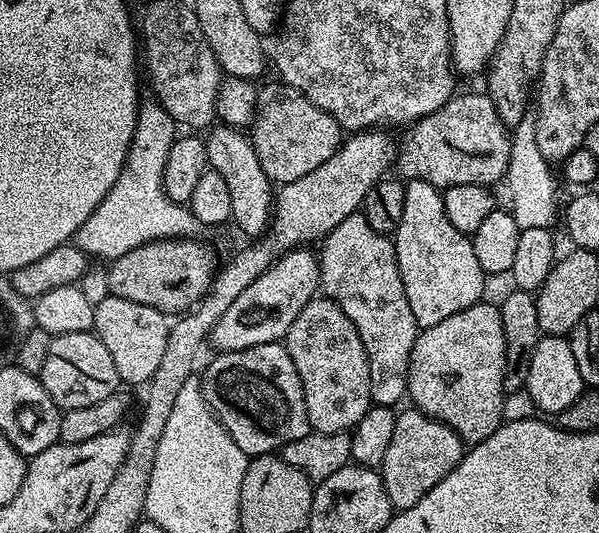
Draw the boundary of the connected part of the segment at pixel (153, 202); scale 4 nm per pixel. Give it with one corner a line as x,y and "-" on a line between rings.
143,100
139,104
138,118
134,128
134,142
130,145
126,162
120,171
120,179
116,179
116,183
112,183
112,191
108,191
108,195
104,195
100,207
96,207
96,211
92,211
92,215
88,215
86,222
74,232
72,243
77,249
84,250
91,258
106,257
105,260
111,262
120,255
128,255
128,251
149,241
167,241
169,237
193,238
197,234
194,232
199,232
199,223
192,215
190,208
172,200
166,194
166,188
162,182
170,148
176,140
174,129
176,129
176,122
156,100

